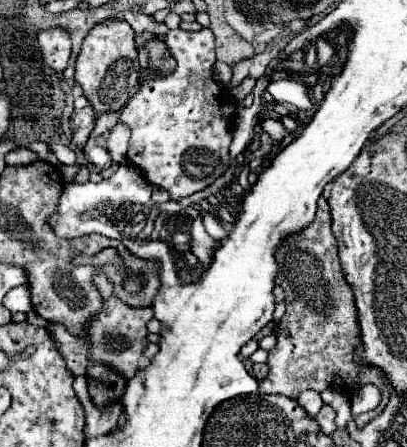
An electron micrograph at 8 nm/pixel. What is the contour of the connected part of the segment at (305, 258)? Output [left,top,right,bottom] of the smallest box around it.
[260,198,390,428]

